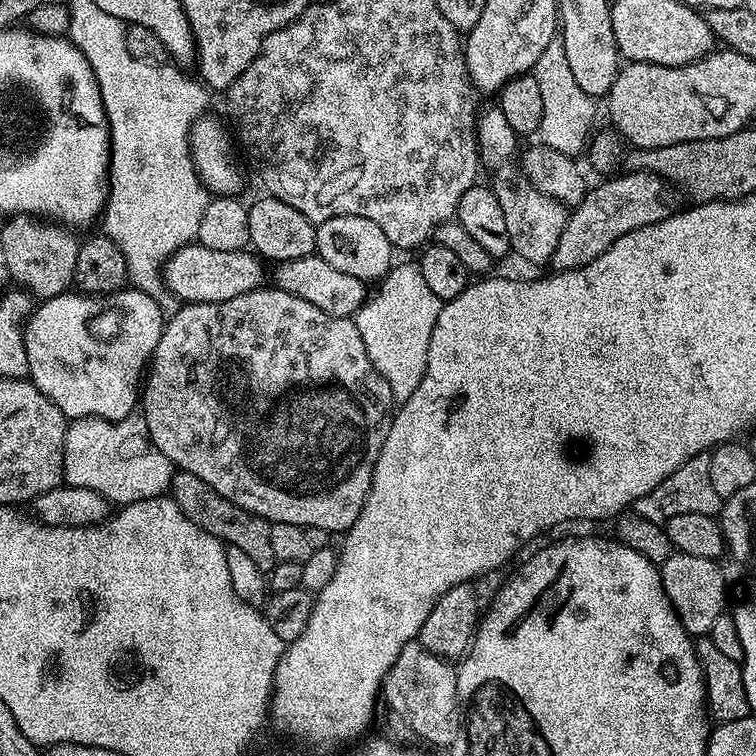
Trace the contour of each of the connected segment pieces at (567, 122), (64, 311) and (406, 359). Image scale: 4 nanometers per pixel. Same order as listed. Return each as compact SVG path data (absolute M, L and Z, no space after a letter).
M560 38L552 40L550 46L542 50L542 58L538 58L534 75L542 94L542 126L538 133L539 143L567 156L579 157L579 152L581 155L585 151L594 132L592 123L596 120L597 101L588 96L575 82L569 63L566 62L566 51Z
M131 286L109 292L107 296L69 290L43 301L24 323L28 376L32 384L38 386L69 421L85 420L87 416L96 416L99 420L125 420L137 411L142 370L149 367L158 340L162 338L166 312L160 307L161 301Z
M419 263L399 264L389 268L388 275L379 281L380 290L371 293L354 317L358 334L362 334L362 342L366 342L366 354L370 354L374 370L386 378L396 402L410 398L410 394L418 390L418 382L422 382L430 334L434 334L434 322L438 322L442 303L438 294L433 294L429 284L422 279Z

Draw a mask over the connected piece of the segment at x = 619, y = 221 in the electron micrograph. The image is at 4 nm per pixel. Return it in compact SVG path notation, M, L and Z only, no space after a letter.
M627 171L626 176L613 175L604 178L601 184L593 183L589 187L582 202L568 213L566 230L562 230L562 238L558 238L558 250L554 250L550 261L556 272L569 272L575 268L594 262L622 234L630 234L630 230L638 230L642 226L650 226L654 222L662 222L670 218L681 207L677 189L661 176L653 172Z

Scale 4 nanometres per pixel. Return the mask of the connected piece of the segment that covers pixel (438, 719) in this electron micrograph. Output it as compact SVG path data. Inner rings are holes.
M419 642L406 645L398 654L398 662L394 662L384 679L382 700L414 735L425 740L425 745L437 744L444 750L455 744L462 727L456 698L456 668L442 657L430 654Z

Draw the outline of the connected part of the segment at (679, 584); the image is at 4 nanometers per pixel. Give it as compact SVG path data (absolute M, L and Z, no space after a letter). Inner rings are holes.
M673 551L672 556L659 565L666 598L676 611L676 617L680 619L684 629L693 638L709 635L714 622L718 622L718 618L725 615L724 572L720 566L710 558L698 558L694 554L682 554L678 551Z

